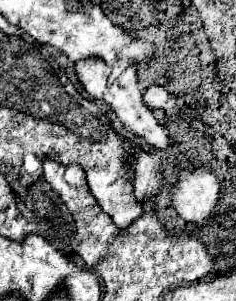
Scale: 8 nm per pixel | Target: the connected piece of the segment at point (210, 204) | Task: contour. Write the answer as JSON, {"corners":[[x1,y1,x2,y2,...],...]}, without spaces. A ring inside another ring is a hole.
{"corners":[[176,167,176,181,170,185,170,195,172,195,172,207,176,213,190,223,196,223,198,227,204,227,216,213,216,203,220,199,220,181,218,177,208,171,208,169,196,169,196,171,186,171]]}

